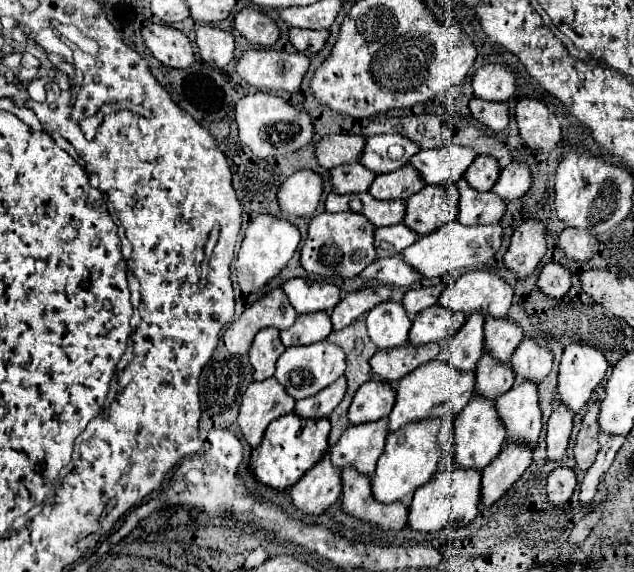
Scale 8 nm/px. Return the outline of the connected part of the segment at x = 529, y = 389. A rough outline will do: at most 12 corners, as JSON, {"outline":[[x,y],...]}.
{"outline":[[534,382],[496,400],[508,440],[536,448],[542,414]]}

